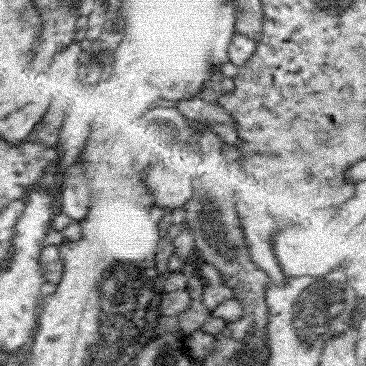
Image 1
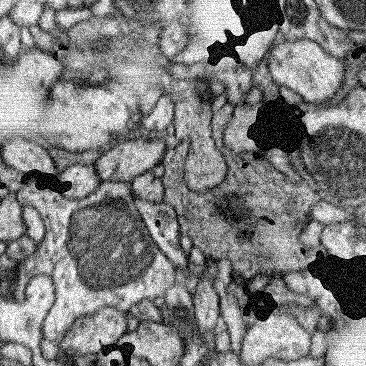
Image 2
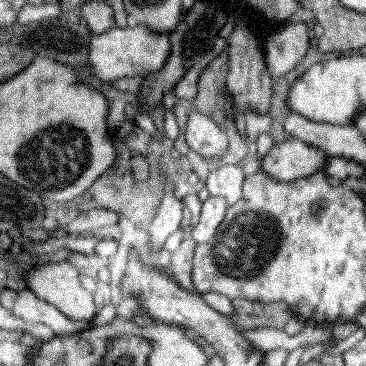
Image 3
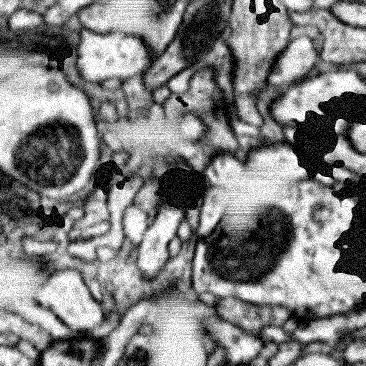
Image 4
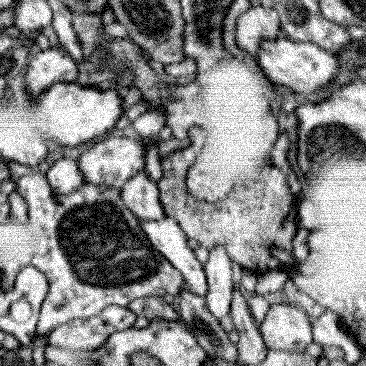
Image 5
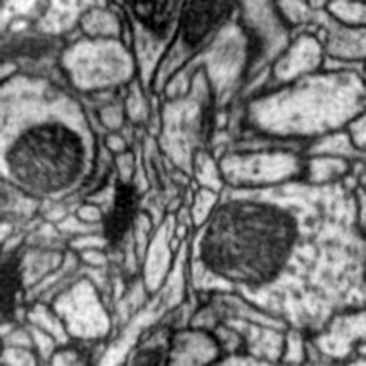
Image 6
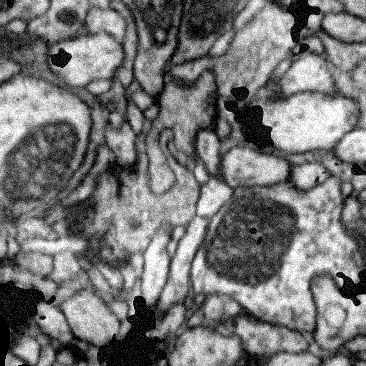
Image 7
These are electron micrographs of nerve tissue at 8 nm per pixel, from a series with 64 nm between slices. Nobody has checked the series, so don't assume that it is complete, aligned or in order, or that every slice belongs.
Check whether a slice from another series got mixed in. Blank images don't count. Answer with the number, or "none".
1

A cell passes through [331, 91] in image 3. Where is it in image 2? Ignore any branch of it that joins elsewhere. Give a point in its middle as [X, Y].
[82, 119]

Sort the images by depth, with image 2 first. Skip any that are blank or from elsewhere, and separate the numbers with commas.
2, 5, 7, 6, 4, 3

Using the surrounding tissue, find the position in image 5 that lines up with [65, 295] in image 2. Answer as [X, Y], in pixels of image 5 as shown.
[58, 286]

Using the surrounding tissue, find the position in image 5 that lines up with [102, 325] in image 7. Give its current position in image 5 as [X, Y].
[278, 324]

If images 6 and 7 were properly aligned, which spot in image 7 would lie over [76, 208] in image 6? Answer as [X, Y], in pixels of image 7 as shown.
[64, 213]

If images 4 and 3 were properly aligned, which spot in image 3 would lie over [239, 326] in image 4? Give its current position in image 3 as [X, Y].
[246, 330]

